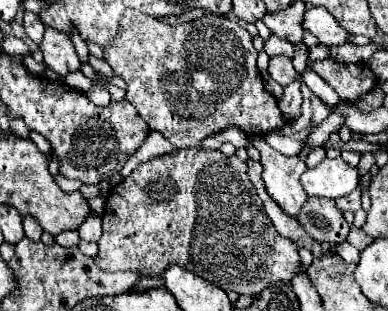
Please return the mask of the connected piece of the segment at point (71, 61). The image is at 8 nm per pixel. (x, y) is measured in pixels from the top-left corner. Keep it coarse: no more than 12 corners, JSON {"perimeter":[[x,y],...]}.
{"perimeter":[[45,26],[39,48],[61,78],[79,68],[65,32]]}

